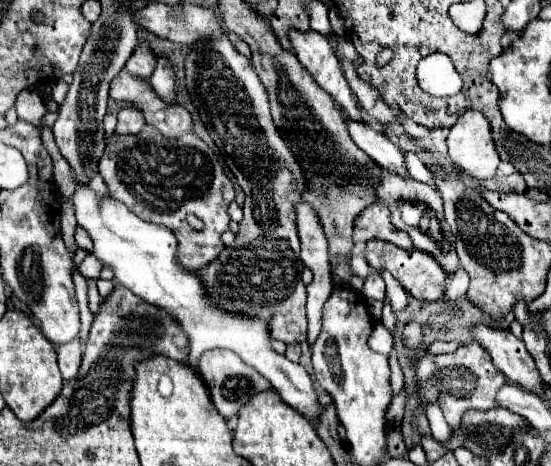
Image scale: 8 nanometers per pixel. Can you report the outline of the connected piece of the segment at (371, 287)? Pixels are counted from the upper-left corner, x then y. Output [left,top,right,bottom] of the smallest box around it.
[362,271,384,301]

